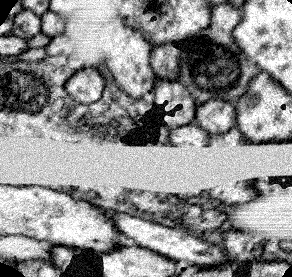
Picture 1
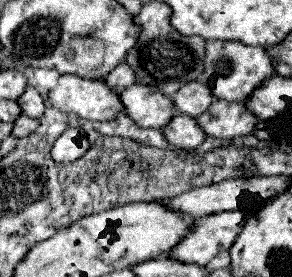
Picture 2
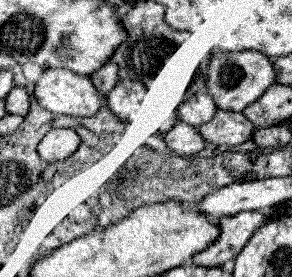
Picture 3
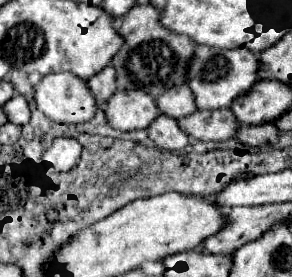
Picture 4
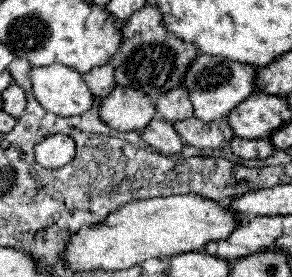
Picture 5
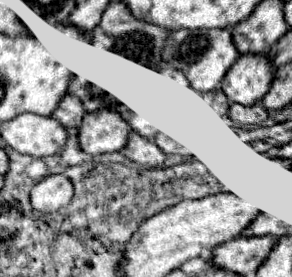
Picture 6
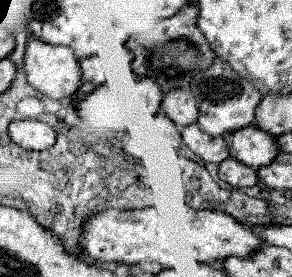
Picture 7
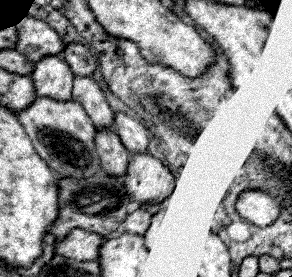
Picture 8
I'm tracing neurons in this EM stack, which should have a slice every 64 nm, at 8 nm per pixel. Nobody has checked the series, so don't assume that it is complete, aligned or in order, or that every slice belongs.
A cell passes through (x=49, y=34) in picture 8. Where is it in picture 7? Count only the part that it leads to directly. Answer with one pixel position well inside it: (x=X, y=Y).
(x=291, y=170)

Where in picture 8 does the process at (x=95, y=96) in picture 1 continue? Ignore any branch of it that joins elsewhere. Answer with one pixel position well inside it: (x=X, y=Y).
(x=255, y=205)

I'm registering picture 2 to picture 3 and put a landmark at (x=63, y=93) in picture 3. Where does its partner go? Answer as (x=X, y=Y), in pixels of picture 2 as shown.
(x=69, y=97)

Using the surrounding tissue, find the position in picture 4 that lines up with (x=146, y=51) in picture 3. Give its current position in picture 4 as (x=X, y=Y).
(x=152, y=56)

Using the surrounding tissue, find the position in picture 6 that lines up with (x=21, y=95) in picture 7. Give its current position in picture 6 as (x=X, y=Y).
(x=20, y=167)

